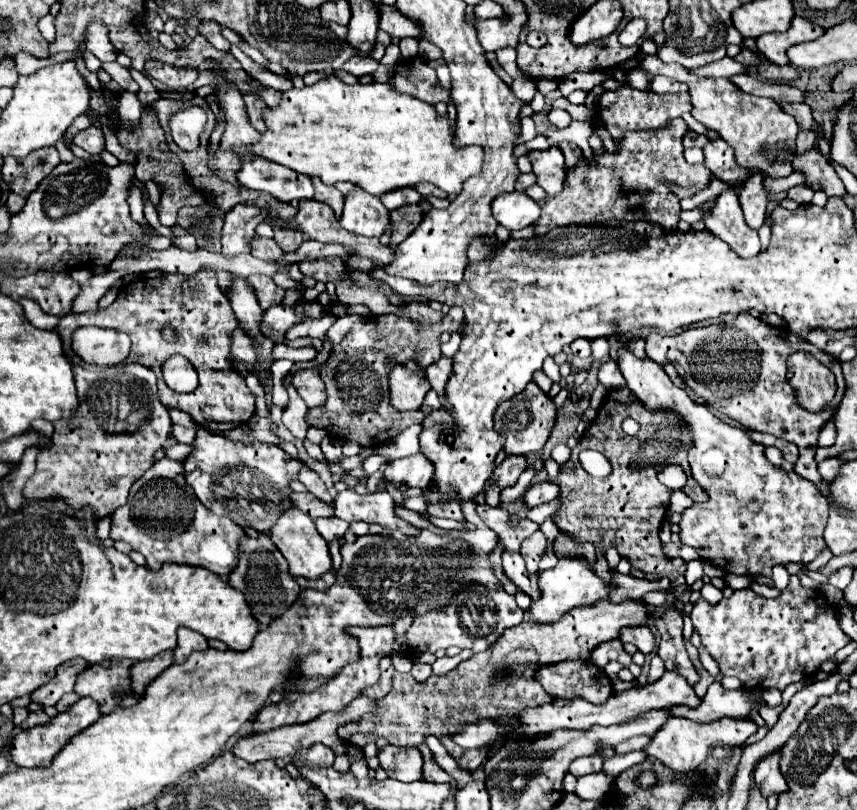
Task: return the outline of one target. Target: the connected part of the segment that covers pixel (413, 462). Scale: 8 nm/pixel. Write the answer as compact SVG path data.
M421 454L391 460L383 472L383 480L377 486L377 492L383 492L387 484L393 484L395 488L405 484L409 488L425 490L429 486L431 476L433 476L433 464L429 464L429 460L425 460Z

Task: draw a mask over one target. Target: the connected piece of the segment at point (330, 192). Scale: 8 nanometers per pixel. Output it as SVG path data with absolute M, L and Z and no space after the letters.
M313 180L313 186L315 186L315 200L317 202L323 202L323 204L329 204L337 216L337 220L341 218L341 212L343 212L343 194L335 188L335 186L325 186L321 180Z

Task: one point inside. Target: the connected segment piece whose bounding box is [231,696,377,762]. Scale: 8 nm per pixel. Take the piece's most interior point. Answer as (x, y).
(283, 741)

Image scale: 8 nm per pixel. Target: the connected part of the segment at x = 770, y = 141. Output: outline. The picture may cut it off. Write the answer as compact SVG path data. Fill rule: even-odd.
M643 56L641 68L629 70L629 84L631 88L645 90L649 86L647 74L661 74L671 76L675 80L681 80L689 86L691 102L693 102L693 118L697 118L701 124L707 126L707 130L713 130L719 134L721 140L725 140L735 150L735 162L741 168L761 168L771 178L783 178L793 172L791 160L795 156L795 138L799 132L799 126L793 116L785 114L781 106L769 98L757 98L751 94L745 94L737 90L727 78L699 78L691 74L687 68L679 64L663 64L657 56Z

